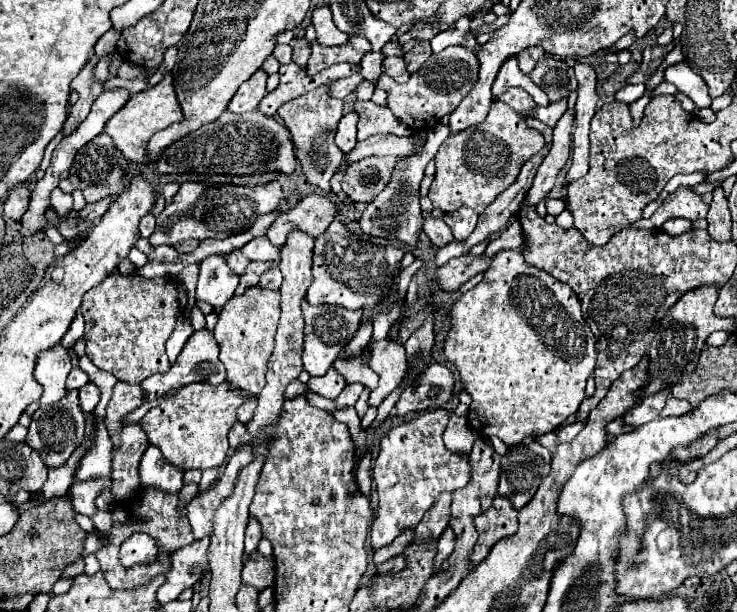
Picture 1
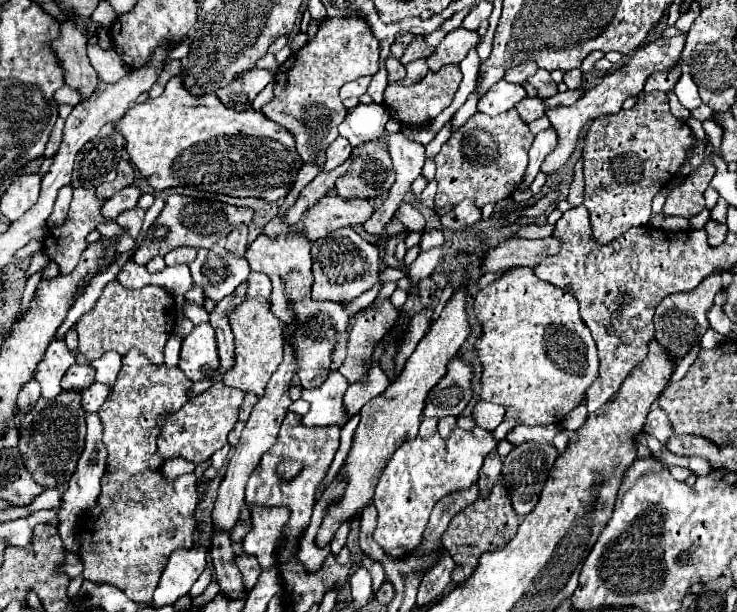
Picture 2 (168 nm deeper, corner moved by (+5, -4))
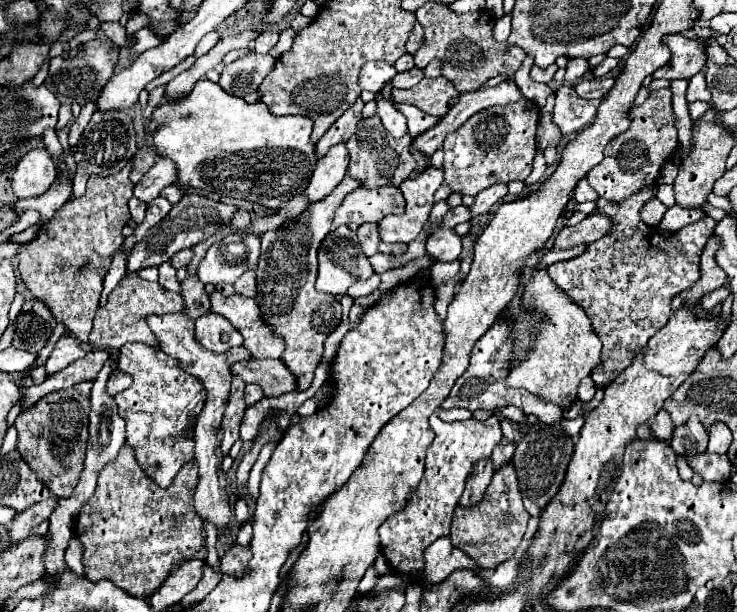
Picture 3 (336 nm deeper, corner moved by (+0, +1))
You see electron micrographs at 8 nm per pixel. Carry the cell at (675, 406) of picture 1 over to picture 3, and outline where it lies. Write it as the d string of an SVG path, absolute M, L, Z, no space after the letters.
M661 409L661 411L655 415L655 419L651 421L651 431L653 431L653 435L655 435L657 439L661 439L661 441L669 441L669 439L671 439L671 435L673 435L673 421L671 421L671 417L669 417L667 411Z

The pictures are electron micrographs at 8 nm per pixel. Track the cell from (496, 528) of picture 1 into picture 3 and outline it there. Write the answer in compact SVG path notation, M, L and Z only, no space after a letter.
M513 461L503 463L499 467L483 495L483 501L473 507L457 507L453 513L453 525L451 525L451 543L465 551L479 567L495 569L503 561L511 559L517 545L523 541L523 535L527 531L529 513L523 507L521 491L517 483L517 473L513 467Z

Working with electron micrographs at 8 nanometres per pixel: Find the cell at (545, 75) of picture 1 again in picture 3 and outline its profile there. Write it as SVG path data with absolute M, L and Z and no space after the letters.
M533 65L533 69L531 69L529 75L531 75L531 79L537 81L537 83L549 83L549 81L553 79L555 71L557 71L557 65L549 65L547 69L541 69L541 67Z

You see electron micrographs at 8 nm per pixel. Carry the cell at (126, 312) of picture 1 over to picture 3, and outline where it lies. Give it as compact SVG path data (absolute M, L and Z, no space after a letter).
M125 275L121 279L121 283L109 293L109 299L105 305L101 305L95 313L93 319L93 331L89 335L89 343L97 349L105 349L105 351L119 351L119 347L123 347L125 343L131 341L143 341L143 343L151 343L155 345L157 341L153 339L153 333L149 331L149 325L145 323L145 315L167 315L167 313L179 313L183 309L181 303L181 295L179 293L171 293L167 289L163 289L159 283L149 283L145 279L141 279L139 275Z

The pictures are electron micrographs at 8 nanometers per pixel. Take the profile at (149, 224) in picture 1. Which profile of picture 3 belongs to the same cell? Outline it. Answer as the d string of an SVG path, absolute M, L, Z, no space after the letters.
M129 199L129 213L131 213L131 219L139 225L143 219L145 219L145 211L147 211L147 205L141 203L139 199Z

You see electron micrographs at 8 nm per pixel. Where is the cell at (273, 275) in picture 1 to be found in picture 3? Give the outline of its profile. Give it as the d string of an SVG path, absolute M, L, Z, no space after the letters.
M249 269L249 271L245 271L235 283L233 283L233 289L235 289L235 293L239 293L239 295L243 295L243 297L255 297L255 271L253 269Z

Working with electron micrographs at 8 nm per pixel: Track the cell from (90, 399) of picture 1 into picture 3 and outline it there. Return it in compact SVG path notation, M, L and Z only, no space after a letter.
M117 369L117 371L111 375L111 379L109 379L109 393L111 393L111 395L117 395L117 393L125 391L131 383L133 383L133 379L131 379L127 373L123 373L123 371Z

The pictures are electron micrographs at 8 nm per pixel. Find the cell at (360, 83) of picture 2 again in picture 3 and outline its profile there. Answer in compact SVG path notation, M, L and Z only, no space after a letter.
M369 61L363 69L361 69L361 77L359 77L359 85L361 89L367 89L367 91L381 91L383 85L387 81L391 81L393 77L397 75L397 69L387 63L387 61Z

